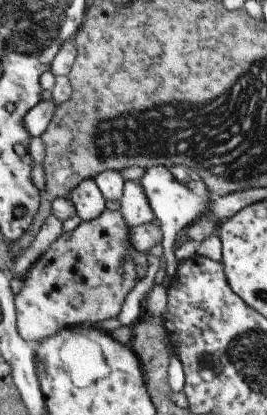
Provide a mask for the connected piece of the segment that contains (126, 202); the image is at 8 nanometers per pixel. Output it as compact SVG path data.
M126 180L123 182L122 194L119 198L118 211L122 214L124 222L128 227L140 226L154 222L154 213L142 186L137 180Z

